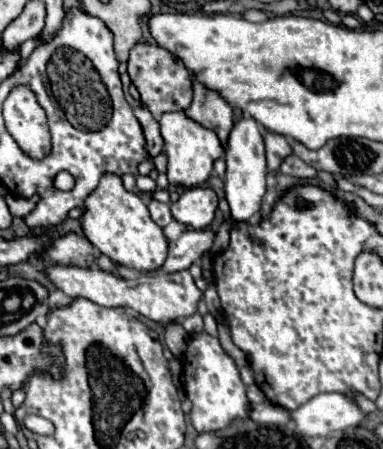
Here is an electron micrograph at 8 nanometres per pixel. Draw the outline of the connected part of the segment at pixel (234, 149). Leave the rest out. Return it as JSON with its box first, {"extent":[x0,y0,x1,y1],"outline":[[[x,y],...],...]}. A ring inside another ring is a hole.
{"extent":[226,116,266,220],"outline":[[[242,116],[238,122],[234,122],[228,146],[226,146],[226,200],[230,204],[230,214],[234,220],[250,220],[258,214],[262,196],[266,192],[266,154],[264,154],[264,140],[260,134],[260,126],[254,118]]]}

